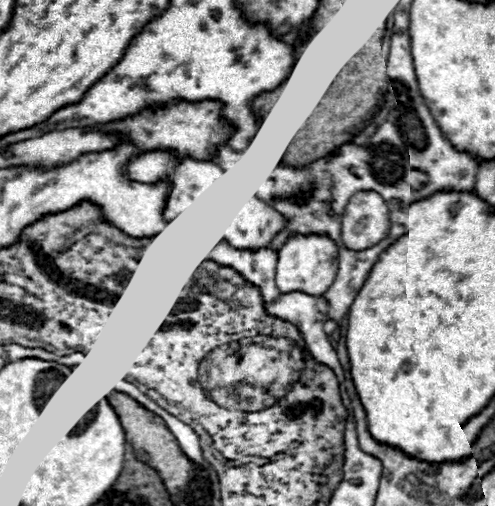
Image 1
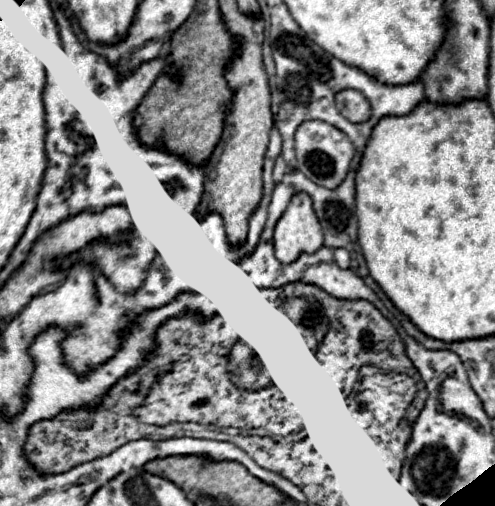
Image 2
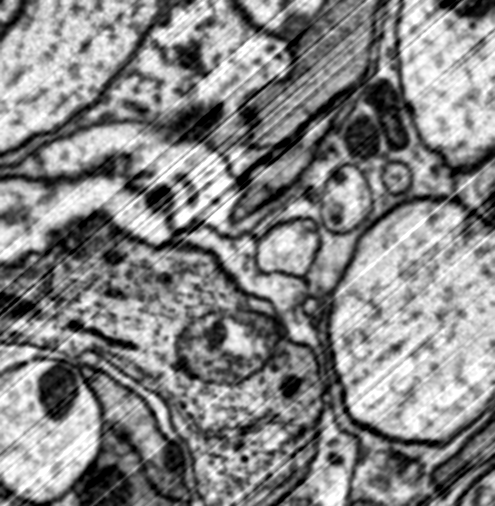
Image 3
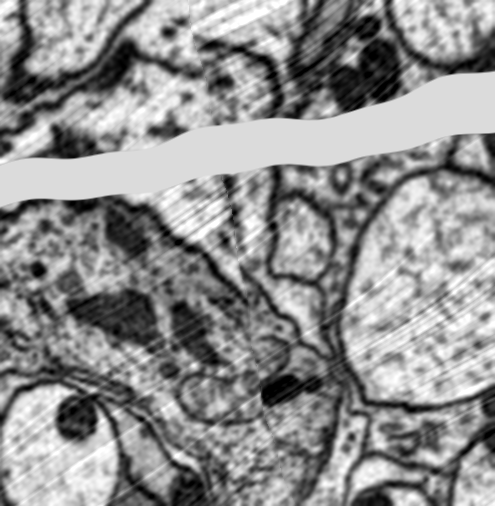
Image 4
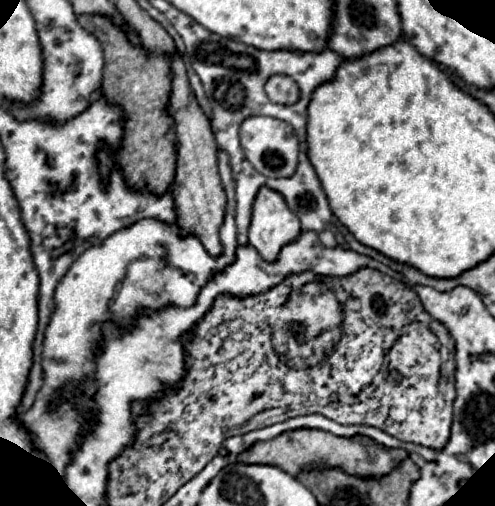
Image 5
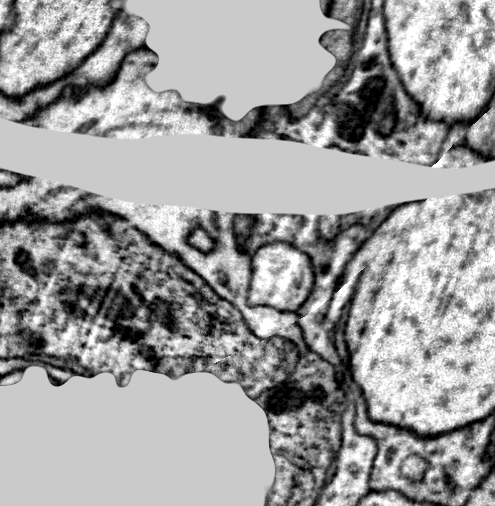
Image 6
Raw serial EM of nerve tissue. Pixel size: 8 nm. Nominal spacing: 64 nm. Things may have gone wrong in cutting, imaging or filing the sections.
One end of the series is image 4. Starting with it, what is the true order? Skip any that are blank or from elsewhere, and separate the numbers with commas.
4, 6, 1, 3, 5, 2

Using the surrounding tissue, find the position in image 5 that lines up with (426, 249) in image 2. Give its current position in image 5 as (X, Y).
(405, 201)

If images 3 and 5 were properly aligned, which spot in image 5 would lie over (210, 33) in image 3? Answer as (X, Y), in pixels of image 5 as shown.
(51, 147)

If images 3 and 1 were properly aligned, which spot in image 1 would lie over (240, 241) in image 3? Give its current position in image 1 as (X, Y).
(259, 265)

